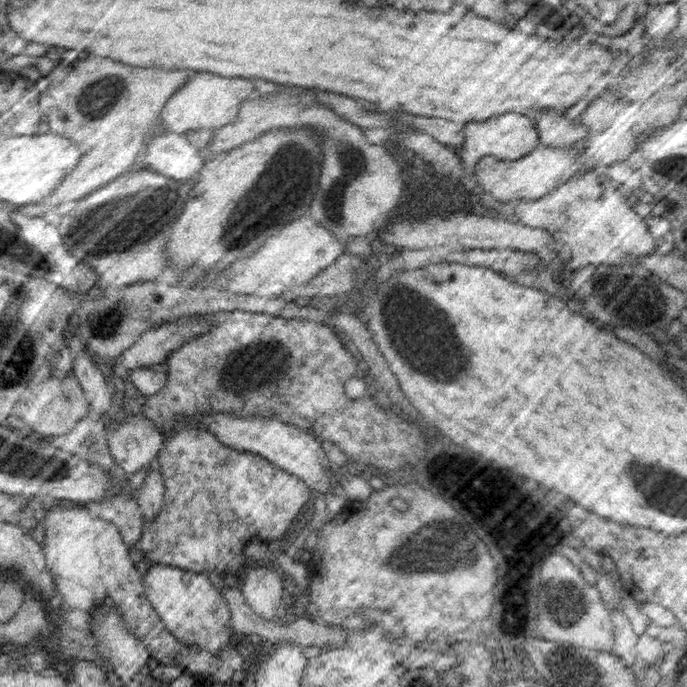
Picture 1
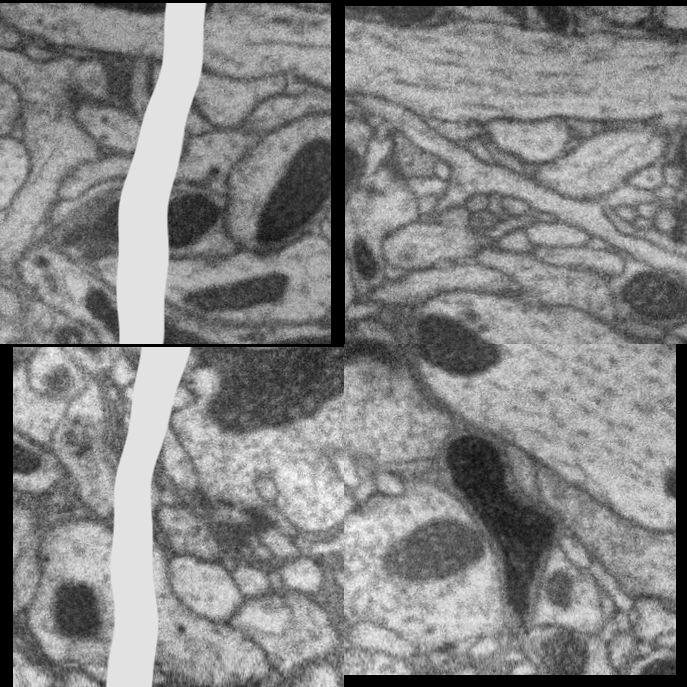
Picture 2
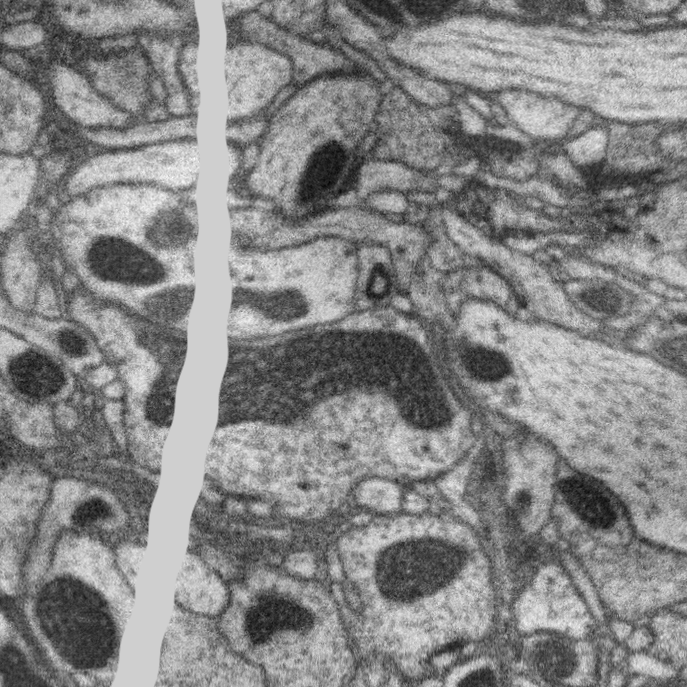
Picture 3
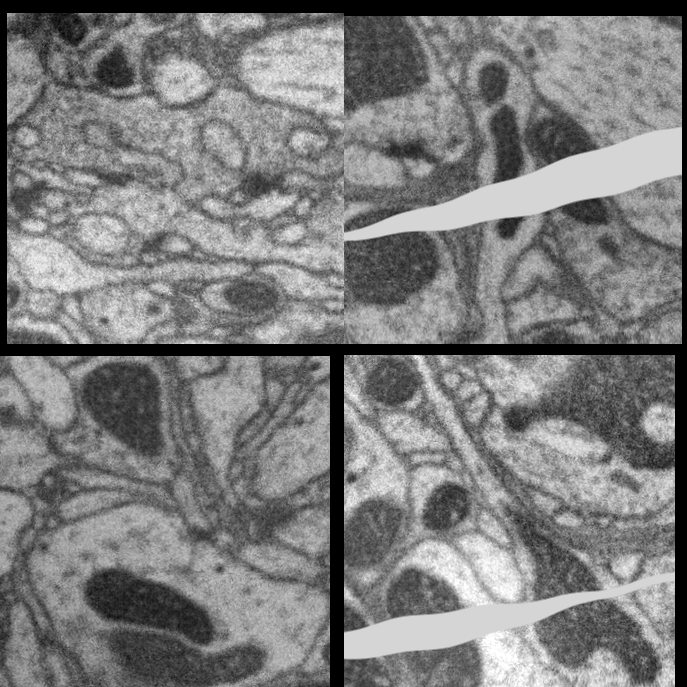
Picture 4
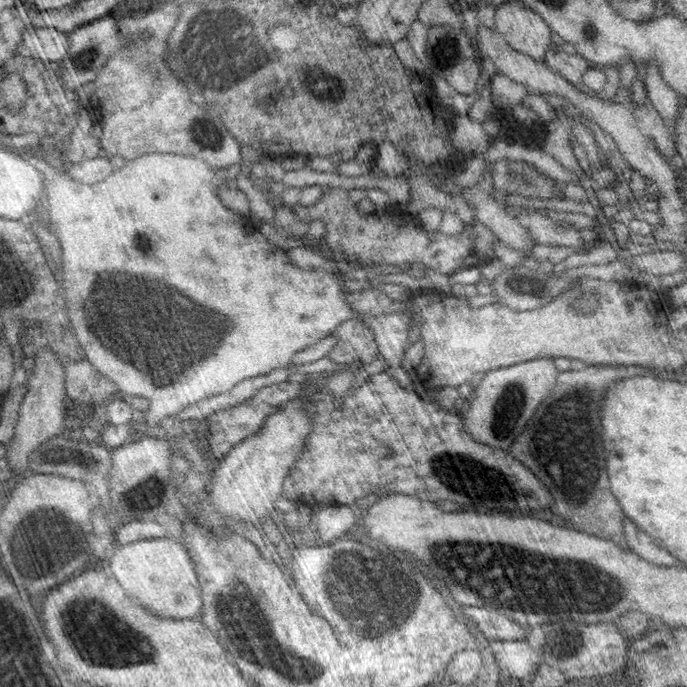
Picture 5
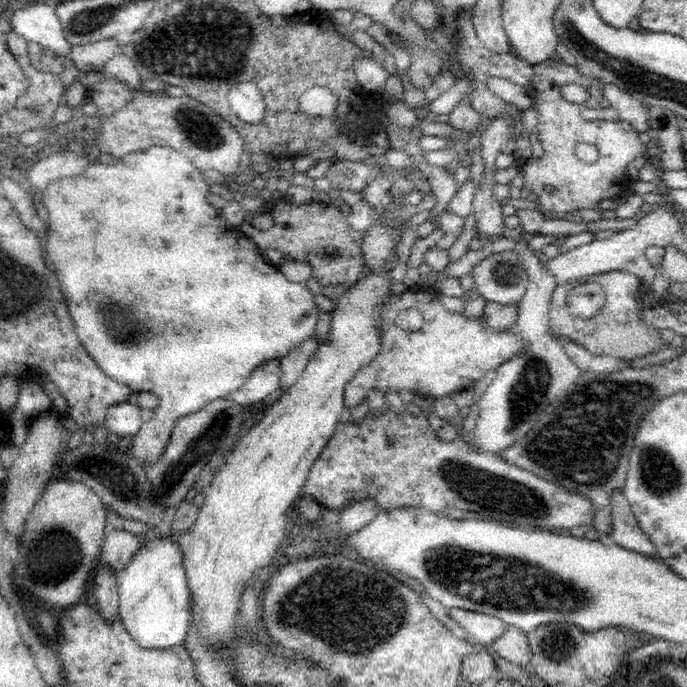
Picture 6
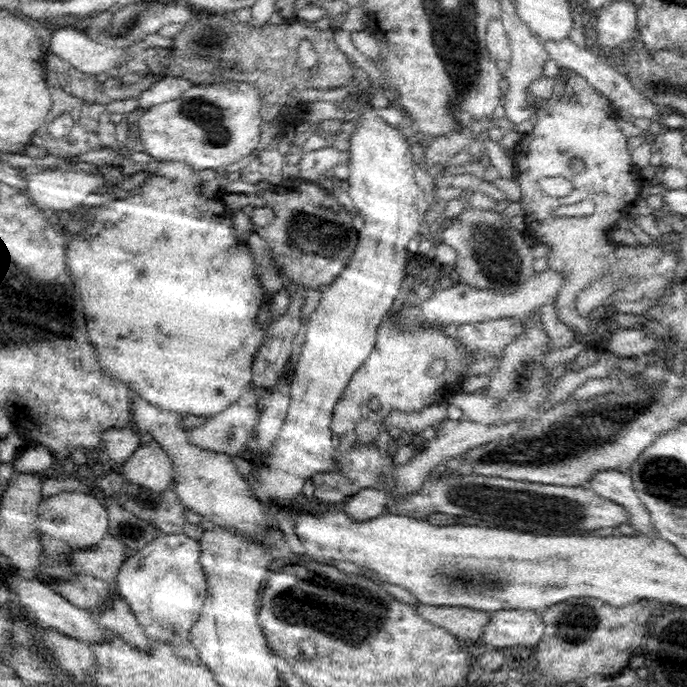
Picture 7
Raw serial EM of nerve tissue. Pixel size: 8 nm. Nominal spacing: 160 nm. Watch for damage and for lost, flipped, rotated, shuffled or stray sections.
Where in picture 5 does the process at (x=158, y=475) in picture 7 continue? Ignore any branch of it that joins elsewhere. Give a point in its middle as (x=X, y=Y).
(x=177, y=302)

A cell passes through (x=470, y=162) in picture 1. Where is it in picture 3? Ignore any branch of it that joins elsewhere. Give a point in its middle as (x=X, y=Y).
(x=541, y=118)

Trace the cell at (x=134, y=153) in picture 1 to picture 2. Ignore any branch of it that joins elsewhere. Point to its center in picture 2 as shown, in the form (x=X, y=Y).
(x=56, y=143)

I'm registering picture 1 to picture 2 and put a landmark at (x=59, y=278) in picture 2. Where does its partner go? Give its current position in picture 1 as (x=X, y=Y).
(x=76, y=273)

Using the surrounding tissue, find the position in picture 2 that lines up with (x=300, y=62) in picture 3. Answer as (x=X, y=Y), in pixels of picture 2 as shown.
(x=300, y=69)

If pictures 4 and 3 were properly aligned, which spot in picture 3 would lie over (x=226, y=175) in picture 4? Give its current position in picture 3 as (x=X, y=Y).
(x=576, y=179)

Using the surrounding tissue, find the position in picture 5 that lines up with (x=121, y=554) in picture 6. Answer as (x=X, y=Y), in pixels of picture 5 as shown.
(x=120, y=541)

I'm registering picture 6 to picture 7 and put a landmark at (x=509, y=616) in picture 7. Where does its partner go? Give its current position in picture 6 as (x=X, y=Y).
(x=504, y=622)

